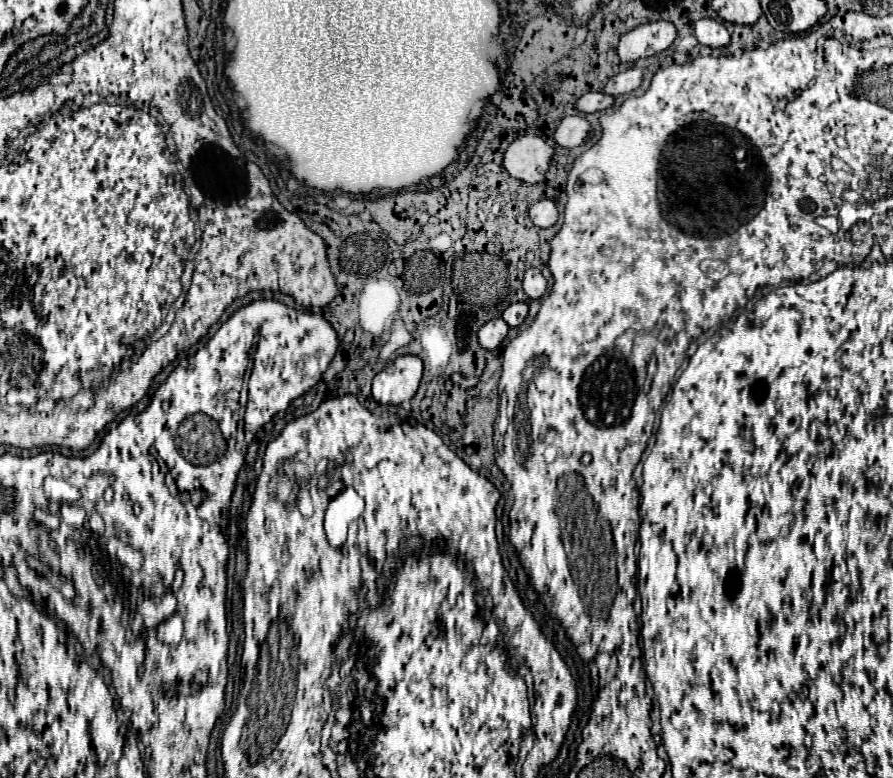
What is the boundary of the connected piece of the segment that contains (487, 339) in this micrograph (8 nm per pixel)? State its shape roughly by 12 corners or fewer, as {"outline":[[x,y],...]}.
{"outline":[[493,318],[477,332],[485,350],[497,350],[509,332],[503,318]]}

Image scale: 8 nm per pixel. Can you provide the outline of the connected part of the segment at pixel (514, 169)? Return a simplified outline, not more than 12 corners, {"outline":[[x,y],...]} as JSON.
{"outline":[[519,136],[503,168],[521,182],[543,182],[553,148]]}

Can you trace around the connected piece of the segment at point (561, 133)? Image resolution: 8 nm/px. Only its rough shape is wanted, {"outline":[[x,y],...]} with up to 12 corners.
{"outline":[[579,114],[565,116],[555,130],[563,148],[581,146],[591,126]]}

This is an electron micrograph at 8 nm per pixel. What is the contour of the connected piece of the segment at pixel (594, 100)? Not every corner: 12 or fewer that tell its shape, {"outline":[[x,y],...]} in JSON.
{"outline":[[587,92],[575,102],[575,110],[587,114],[607,110],[613,96]]}

